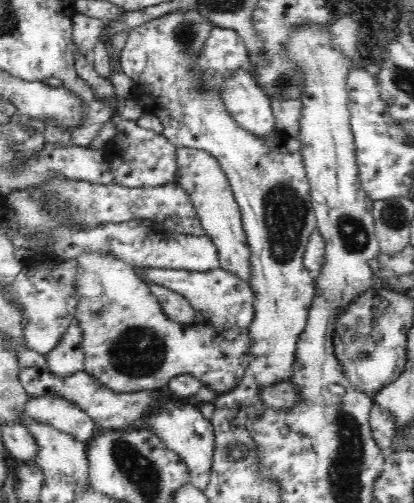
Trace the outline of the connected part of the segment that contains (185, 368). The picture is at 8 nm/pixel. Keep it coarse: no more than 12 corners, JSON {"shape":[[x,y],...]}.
{"shape":[[81,253],[84,370],[117,393],[189,374],[217,396],[247,329],[178,324],[134,266]]}

